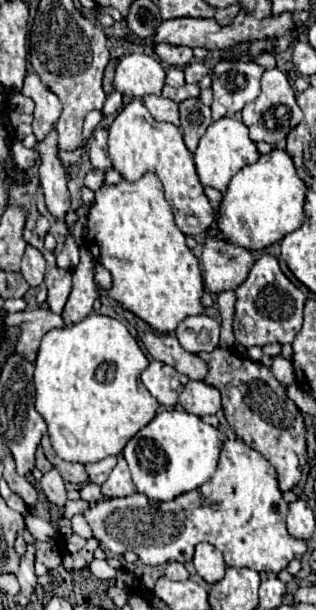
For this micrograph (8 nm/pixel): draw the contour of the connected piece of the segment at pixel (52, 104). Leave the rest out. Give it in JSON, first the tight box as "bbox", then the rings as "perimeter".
{"bbox":[21,71,61,143],"perimeter":[[[33,71],[25,77],[21,93],[35,101],[35,113],[33,113],[31,127],[33,127],[33,135],[39,143],[47,137],[49,131],[55,129],[57,119],[61,115],[61,101],[47,87],[43,87],[43,83],[39,81],[39,77],[35,77]]]}

